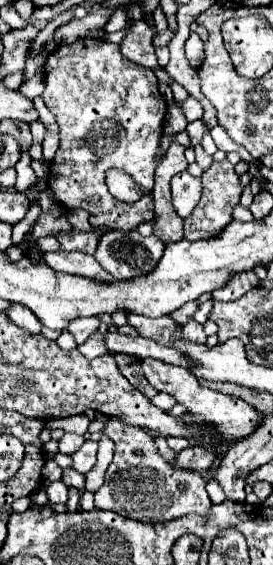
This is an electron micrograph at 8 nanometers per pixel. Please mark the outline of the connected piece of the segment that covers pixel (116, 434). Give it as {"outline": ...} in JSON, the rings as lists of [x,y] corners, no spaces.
{"outline":[[[109,420],[103,434],[113,440],[115,454],[105,472],[105,484],[95,492],[95,508],[113,510],[139,522],[167,522],[191,512],[205,514],[211,508],[203,476],[199,472],[173,468],[159,454],[153,436],[147,430],[129,426],[121,420]]]}

